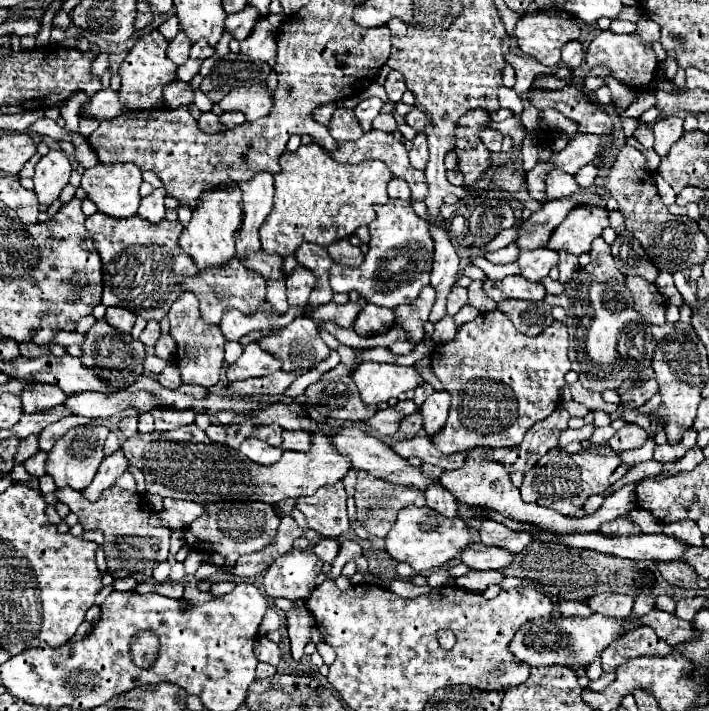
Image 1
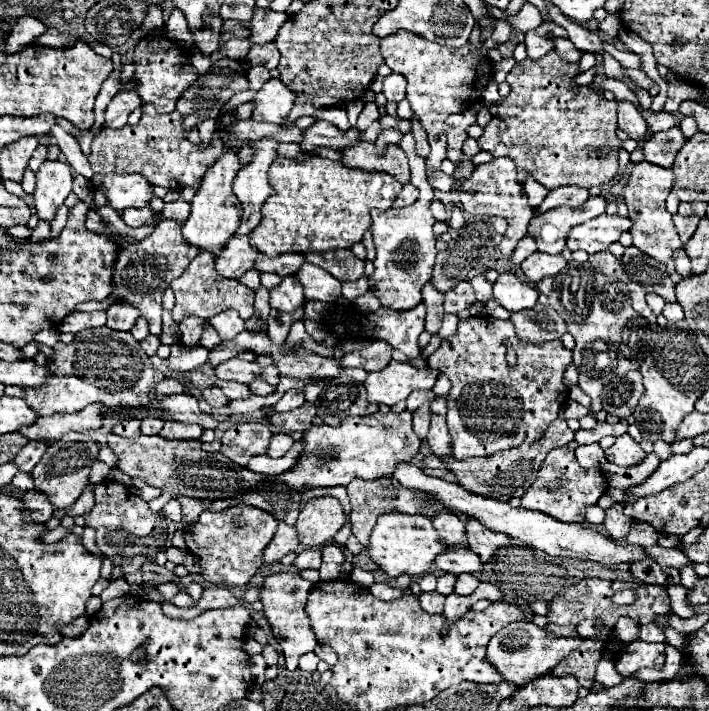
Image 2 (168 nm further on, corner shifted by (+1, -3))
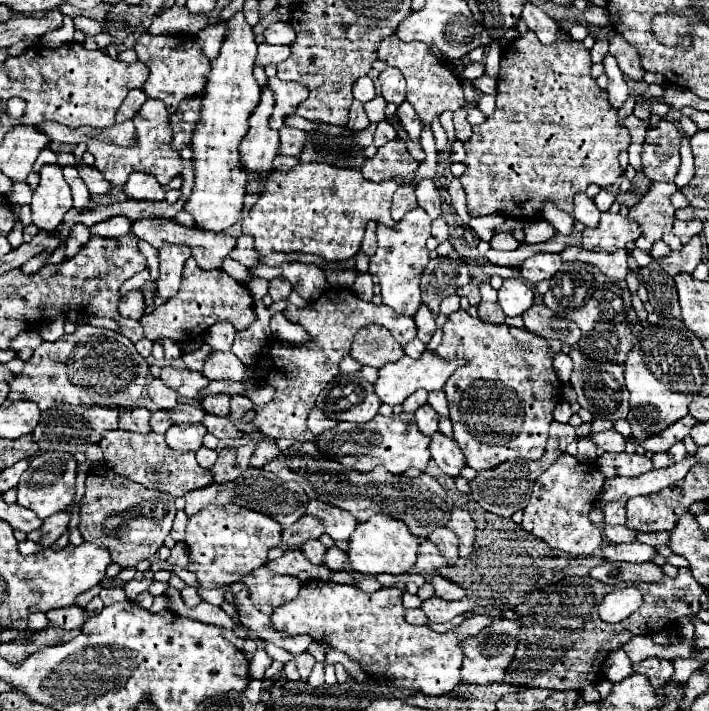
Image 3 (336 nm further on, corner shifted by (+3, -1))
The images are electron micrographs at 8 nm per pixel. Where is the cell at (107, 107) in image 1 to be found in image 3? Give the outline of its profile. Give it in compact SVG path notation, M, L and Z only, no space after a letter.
M131 90L131 92L127 94L127 98L123 100L121 108L117 110L115 120L117 120L117 122L125 122L125 120L135 118L137 110L143 106L143 102L145 102L145 100L147 100L147 96L143 94L143 90Z

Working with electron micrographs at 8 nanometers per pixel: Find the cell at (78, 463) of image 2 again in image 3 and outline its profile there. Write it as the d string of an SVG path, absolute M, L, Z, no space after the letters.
M43 452L29 462L29 468L21 474L17 486L17 504L33 510L39 518L47 518L55 512L61 512L71 504L75 496L75 468L77 462L67 452Z

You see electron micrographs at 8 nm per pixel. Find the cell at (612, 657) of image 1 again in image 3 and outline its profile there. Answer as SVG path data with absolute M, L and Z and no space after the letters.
M647 658L635 666L635 672L647 676L653 688L663 688L665 682L669 682L669 678L673 674L673 664L669 660L661 660L661 658Z

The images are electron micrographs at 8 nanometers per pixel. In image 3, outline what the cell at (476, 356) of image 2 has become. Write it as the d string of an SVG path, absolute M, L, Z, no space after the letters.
M459 310L453 312L443 324L443 342L435 352L445 360L467 360L467 366L455 370L443 388L449 400L449 418L453 424L455 442L467 458L467 466L481 472L519 458L525 458L529 462L539 460L545 452L545 444L549 438L553 408L561 400L561 382L553 370L553 362L549 358L551 348L547 346L547 342L527 330L511 328L507 324L487 324L479 318L469 316L465 310Z

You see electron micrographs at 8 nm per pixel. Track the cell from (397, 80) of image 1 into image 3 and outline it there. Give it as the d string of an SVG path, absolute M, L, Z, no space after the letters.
M385 68L379 74L379 88L381 88L381 96L387 102L399 106L405 100L405 78L397 68Z

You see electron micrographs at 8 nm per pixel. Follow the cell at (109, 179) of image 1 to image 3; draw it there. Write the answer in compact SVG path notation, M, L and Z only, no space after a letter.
M133 172L123 190L133 200L151 200L151 202L165 200L163 186L149 172Z

